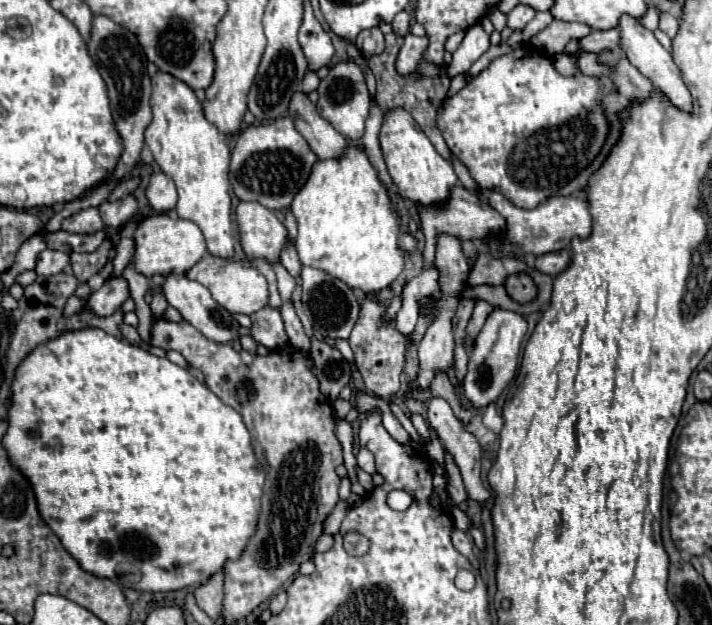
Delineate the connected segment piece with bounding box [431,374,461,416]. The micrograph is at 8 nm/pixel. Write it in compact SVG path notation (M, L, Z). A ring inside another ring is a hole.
M437 374L437 376L435 376L435 380L433 380L433 384L431 384L431 396L433 396L433 398L439 396L439 398L447 400L449 406L453 408L455 416L459 416L461 402L459 402L459 398L457 398L457 394L455 394L455 388L453 388L451 380L449 380L445 374Z

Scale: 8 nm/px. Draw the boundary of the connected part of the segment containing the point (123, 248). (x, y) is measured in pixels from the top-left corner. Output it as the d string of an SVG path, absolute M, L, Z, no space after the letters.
M123 238L117 246L117 256L113 260L113 276L121 276L123 268L133 260L133 250L135 250L135 244L131 238Z

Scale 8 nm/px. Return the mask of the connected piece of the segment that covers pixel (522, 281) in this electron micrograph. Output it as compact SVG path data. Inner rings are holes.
M525 272L507 276L505 278L505 290L519 304L527 304L527 302L535 300L535 296L537 296L537 286L535 286L533 278Z

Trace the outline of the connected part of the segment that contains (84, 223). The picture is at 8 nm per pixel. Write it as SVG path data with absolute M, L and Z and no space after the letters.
M97 208L79 210L73 216L63 220L63 230L73 232L73 234L95 234L103 228L105 228L105 224L103 224Z

